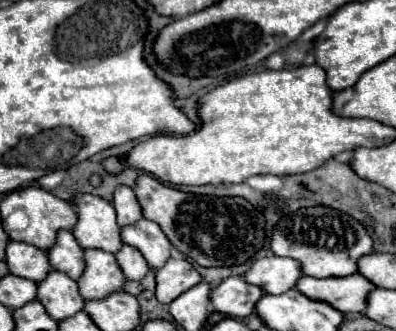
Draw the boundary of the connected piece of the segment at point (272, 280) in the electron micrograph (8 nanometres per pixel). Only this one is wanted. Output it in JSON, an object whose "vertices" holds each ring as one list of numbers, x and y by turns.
{"vertices":[[262,257,256,259,244,279,252,285,262,287,270,295,280,295,296,287,302,277,302,265,288,257]]}

